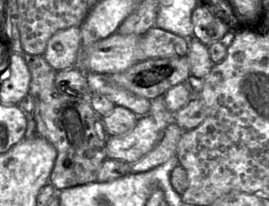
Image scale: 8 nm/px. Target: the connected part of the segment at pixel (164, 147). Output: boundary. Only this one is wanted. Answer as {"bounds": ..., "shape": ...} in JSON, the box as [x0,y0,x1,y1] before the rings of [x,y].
{"bounds":[130,123,184,172],"shape":[[[176,123],[168,125],[159,143],[138,161],[130,164],[131,172],[145,172],[151,170],[177,155],[177,148],[184,130]]]}

